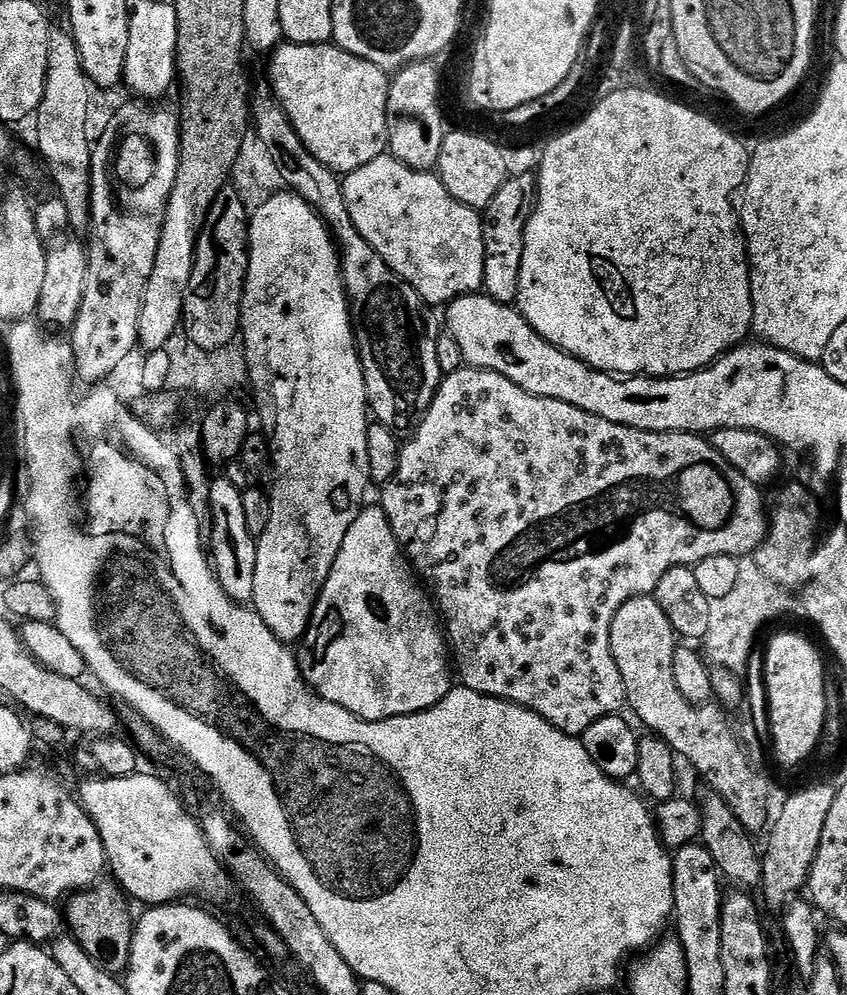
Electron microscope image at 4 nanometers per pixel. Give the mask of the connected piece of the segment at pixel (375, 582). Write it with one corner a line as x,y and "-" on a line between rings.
379,506
368,507
361,507
359,514
356,515
356,520
346,534
346,538
338,550
338,558
334,562
326,582
320,586
320,597
316,599
316,604
312,608
312,620
309,622
304,635
300,637
298,641
300,649
295,649
294,655
296,663
300,665
300,675
303,676
304,683
317,696
342,706
350,714
357,716
359,720
385,720
386,718
421,712
427,708
432,708
438,702
442,702
442,698
446,698
446,694
451,692
454,687
454,676
450,671
450,649
446,643
445,633
442,631
441,621
438,619
437,609
434,607
429,593
414,579
401,546
394,538
392,527
386,518
384,509

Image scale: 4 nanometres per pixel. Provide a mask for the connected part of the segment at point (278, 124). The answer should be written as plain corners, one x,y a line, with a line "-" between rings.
253,95
250,100
250,120
258,138
266,145
267,153
273,158
280,176
279,183
287,191
301,196
320,215
332,233
337,249
342,250
340,273
344,279
344,292
348,295
348,314
352,319
352,333
364,376
369,413
375,423
383,428
390,428
396,434
407,433
430,406
442,379
436,349
437,337
428,329
428,320
424,317
426,308
420,295
390,272
374,246
370,246
370,242
358,234
344,201
341,177
322,166
304,148
275,96

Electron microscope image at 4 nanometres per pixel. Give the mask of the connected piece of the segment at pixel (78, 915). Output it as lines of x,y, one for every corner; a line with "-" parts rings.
101,882
77,892
67,901
66,924
67,927
68,924
72,927
69,928
71,935
76,937
76,941
82,946
82,950
86,950
86,954
90,954
90,958
97,960
106,971
113,974
127,973
132,953
134,912
132,916
127,903
129,901
125,893
112,882

